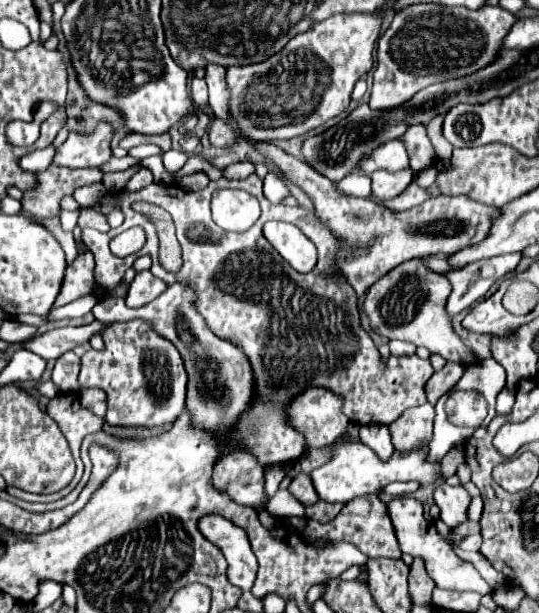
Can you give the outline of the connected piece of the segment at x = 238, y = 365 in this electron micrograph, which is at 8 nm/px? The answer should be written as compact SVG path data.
M171 285L155 301L139 309L129 309L125 305L125 299L105 297L93 307L93 313L101 323L143 319L155 329L155 333L159 333L159 337L167 337L167 341L171 341L179 349L187 369L187 377L189 377L187 413L191 417L191 425L195 425L201 431L209 431L209 433L215 431L217 435L229 433L235 427L237 417L247 413L247 409L251 409L251 403L255 401L253 367L241 349L235 349L235 345L211 333L205 319L193 309L193 301L195 301L193 291L183 289L181 285Z

